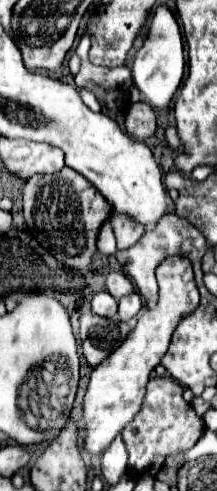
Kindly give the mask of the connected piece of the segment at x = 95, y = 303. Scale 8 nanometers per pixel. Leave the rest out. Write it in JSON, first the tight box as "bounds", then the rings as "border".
{"bounds":[92,292,118,318],"border":[[[98,292],[92,298],[92,312],[104,318],[114,318],[118,312],[118,302],[108,292]]]}

